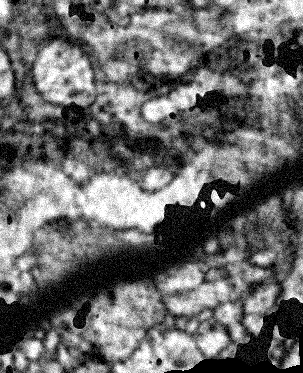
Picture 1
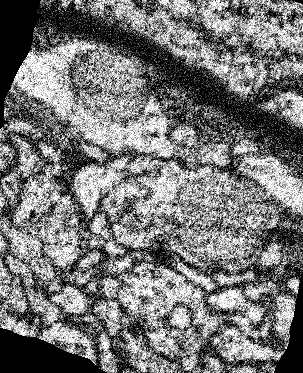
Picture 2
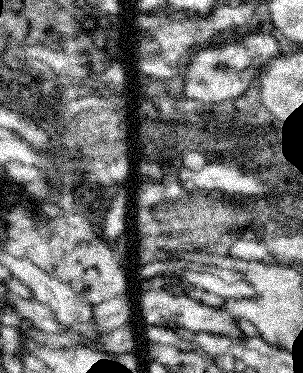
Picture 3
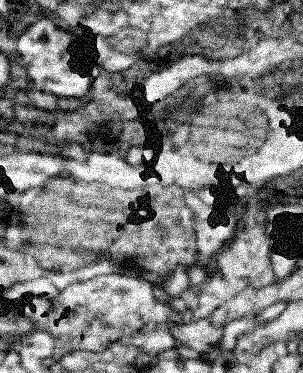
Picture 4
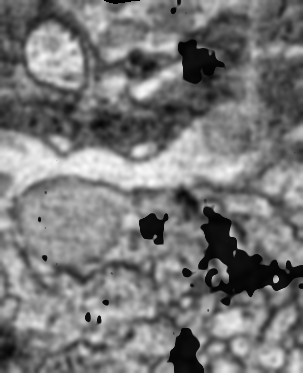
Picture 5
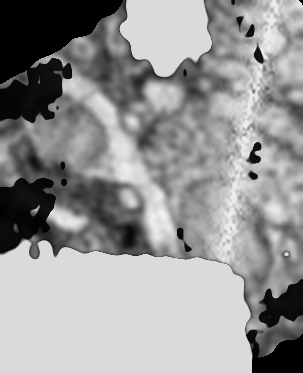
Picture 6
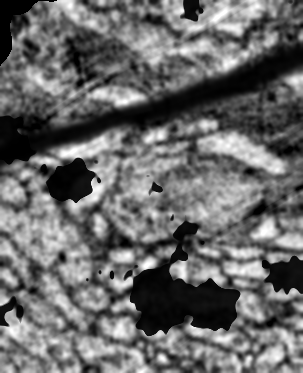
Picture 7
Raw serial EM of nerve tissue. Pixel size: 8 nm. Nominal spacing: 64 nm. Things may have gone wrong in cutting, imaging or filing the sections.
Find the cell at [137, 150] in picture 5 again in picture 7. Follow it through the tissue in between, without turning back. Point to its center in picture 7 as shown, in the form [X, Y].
[149, 136]

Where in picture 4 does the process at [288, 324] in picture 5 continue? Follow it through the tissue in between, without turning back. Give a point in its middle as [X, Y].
[263, 364]

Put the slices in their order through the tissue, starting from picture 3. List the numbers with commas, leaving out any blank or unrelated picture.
3, 7, 2, 4, 6, 1, 5

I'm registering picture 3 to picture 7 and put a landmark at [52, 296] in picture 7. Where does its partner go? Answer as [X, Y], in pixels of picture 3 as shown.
[82, 314]

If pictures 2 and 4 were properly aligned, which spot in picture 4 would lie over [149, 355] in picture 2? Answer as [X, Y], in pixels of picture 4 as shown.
[101, 361]

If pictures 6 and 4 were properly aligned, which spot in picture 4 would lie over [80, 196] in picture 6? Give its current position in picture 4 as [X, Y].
[166, 112]

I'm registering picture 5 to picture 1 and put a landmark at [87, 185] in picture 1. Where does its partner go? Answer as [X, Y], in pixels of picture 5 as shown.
[72, 155]

